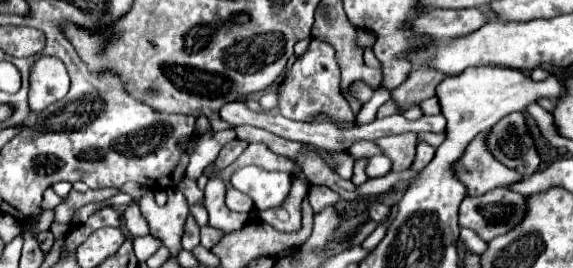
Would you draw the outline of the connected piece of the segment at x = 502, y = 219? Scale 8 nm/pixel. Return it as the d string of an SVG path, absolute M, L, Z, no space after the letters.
M498 188L486 192L484 196L466 196L460 204L460 226L476 230L480 238L486 242L516 228L524 220L524 216L526 216L526 196L512 192L508 188Z

